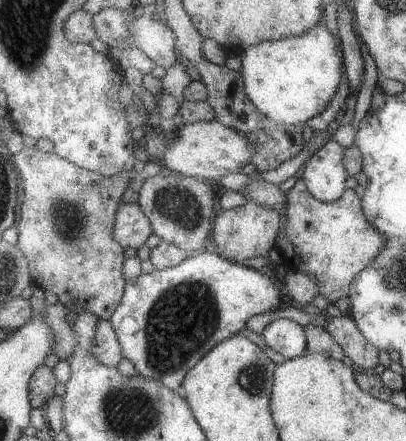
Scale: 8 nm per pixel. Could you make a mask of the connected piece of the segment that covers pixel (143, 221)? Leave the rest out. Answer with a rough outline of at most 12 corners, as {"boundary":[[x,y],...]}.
{"boundary":[[139,202],[121,204],[114,240],[138,249],[154,234]]}

